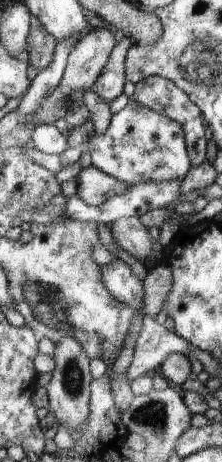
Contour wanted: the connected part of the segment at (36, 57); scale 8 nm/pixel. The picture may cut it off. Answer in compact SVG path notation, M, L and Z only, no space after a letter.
M32 16L31 29L26 41L27 63L35 69L46 69L53 61L53 53L58 40L45 30L41 21Z

